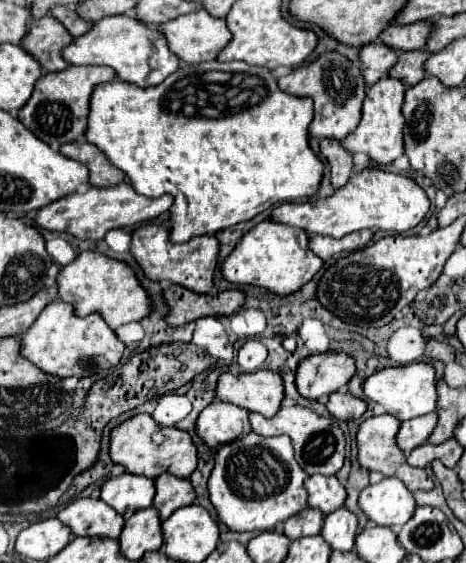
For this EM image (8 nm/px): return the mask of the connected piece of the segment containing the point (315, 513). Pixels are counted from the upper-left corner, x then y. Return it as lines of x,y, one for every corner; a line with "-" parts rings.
305,507
301,513
293,515
291,519
287,519
283,523
283,533
289,539
317,535
323,529
323,519
325,519
325,513
323,511
319,511
315,507

